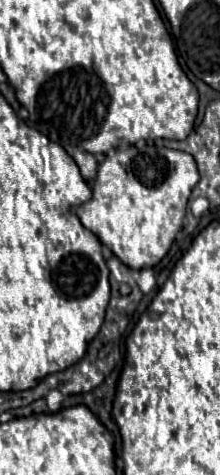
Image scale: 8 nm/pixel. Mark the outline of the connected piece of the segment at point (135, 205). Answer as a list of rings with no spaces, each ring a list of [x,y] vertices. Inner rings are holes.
[[[142,141],[106,155],[92,187],[94,197],[80,205],[76,213],[82,225],[124,265],[132,269],[154,267],[170,251],[176,233],[182,229],[186,203],[198,179],[192,155]]]

